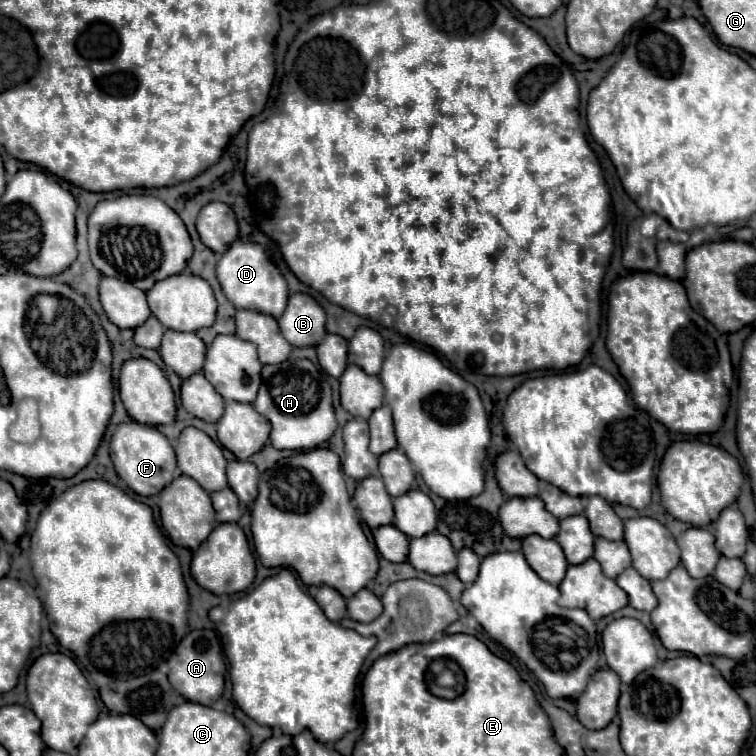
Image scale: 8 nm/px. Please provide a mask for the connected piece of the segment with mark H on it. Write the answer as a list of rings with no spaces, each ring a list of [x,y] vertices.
[[[289,357],[277,365],[263,367],[263,385],[253,407],[271,423],[271,445],[275,449],[315,449],[337,429],[333,391],[323,373],[309,359]]]

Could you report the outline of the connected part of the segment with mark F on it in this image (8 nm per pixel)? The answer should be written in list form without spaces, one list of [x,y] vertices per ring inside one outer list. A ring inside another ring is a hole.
[[[121,423],[111,439],[111,461],[117,475],[139,495],[157,495],[165,489],[177,475],[175,451],[167,437],[151,425],[141,423]]]

